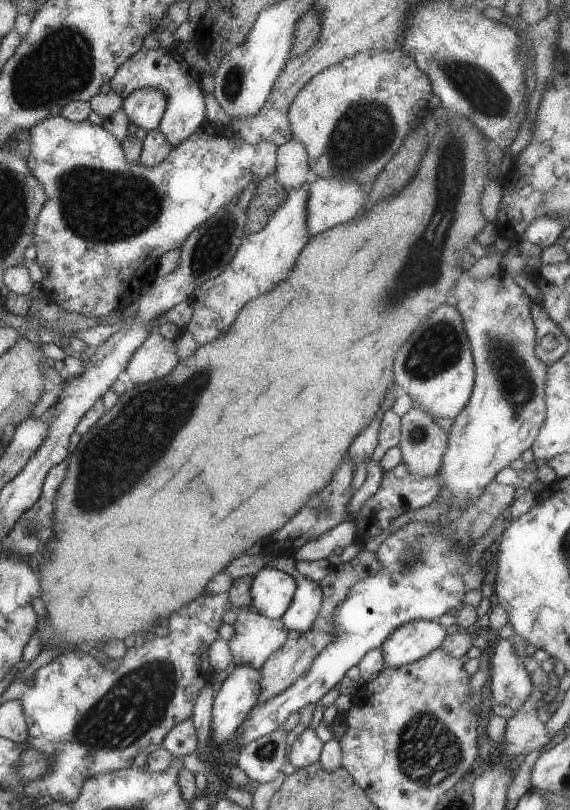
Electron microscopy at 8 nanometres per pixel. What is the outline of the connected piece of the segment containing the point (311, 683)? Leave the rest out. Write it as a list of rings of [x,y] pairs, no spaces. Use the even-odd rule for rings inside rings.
[[[415,522],[410,523],[406,525],[405,527],[402,527],[398,531],[398,535],[392,536],[390,535],[379,547],[377,550],[379,559],[381,560],[381,563],[383,564],[383,571],[381,573],[375,574],[374,576],[366,577],[365,579],[359,580],[355,585],[352,585],[352,588],[350,589],[350,592],[347,594],[347,597],[344,600],[341,600],[340,604],[338,605],[337,613],[335,614],[335,625],[336,625],[336,633],[334,635],[334,638],[330,641],[330,644],[326,645],[326,648],[320,652],[320,654],[314,659],[314,662],[312,663],[312,666],[310,667],[310,670],[306,673],[306,676],[303,676],[302,678],[299,678],[292,686],[289,686],[286,690],[283,690],[280,694],[274,695],[270,700],[267,700],[263,703],[258,703],[254,708],[246,715],[246,718],[242,721],[242,724],[238,726],[238,728],[235,730],[234,736],[232,740],[237,741],[237,745],[239,747],[246,746],[249,742],[252,742],[253,740],[256,740],[258,737],[269,735],[272,731],[275,731],[278,727],[282,726],[284,722],[286,722],[287,718],[290,716],[290,714],[300,710],[303,706],[306,706],[307,704],[310,704],[312,702],[318,703],[321,698],[334,686],[342,680],[342,677],[345,676],[346,670],[349,668],[352,668],[352,666],[356,666],[363,658],[365,653],[367,653],[369,650],[372,650],[373,648],[381,646],[382,642],[386,640],[396,630],[399,626],[402,626],[403,624],[406,624],[407,622],[417,621],[417,620],[423,620],[423,621],[435,621],[438,622],[439,618],[444,613],[451,613],[454,610],[457,610],[457,606],[460,608],[460,603],[463,602],[464,595],[467,592],[470,592],[472,589],[480,589],[482,585],[482,580],[484,580],[484,576],[486,574],[486,565],[487,565],[487,559],[489,557],[489,551],[487,551],[485,554],[486,556],[483,556],[474,566],[468,566],[466,564],[466,553],[470,551],[471,547],[465,547],[462,549],[461,547],[458,547],[457,545],[454,545],[451,542],[451,539],[449,538],[449,535],[446,533],[446,536],[448,536],[448,539],[445,541],[441,541],[437,545],[438,540],[438,531],[432,530],[432,524],[424,524],[424,522]],[[407,551],[416,551],[419,552],[419,560],[416,560],[416,566],[411,565],[406,559],[405,555],[407,554]]]

